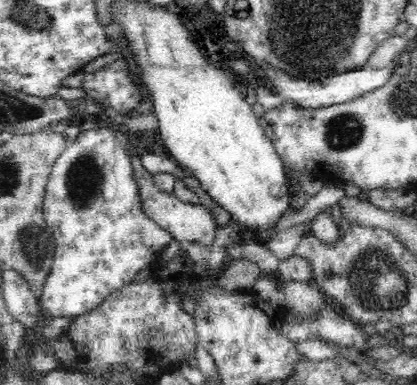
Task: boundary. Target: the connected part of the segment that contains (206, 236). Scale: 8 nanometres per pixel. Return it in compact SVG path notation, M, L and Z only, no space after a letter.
M134 161L134 170L136 174L136 182L140 184L141 203L143 203L143 211L149 218L153 219L163 230L173 235L175 240L183 242L188 240L205 246L212 246L216 240L217 223L213 220L211 212L201 205L201 203L183 202L174 196L173 193L166 194L161 192L153 181L153 175L147 172L143 165Z

